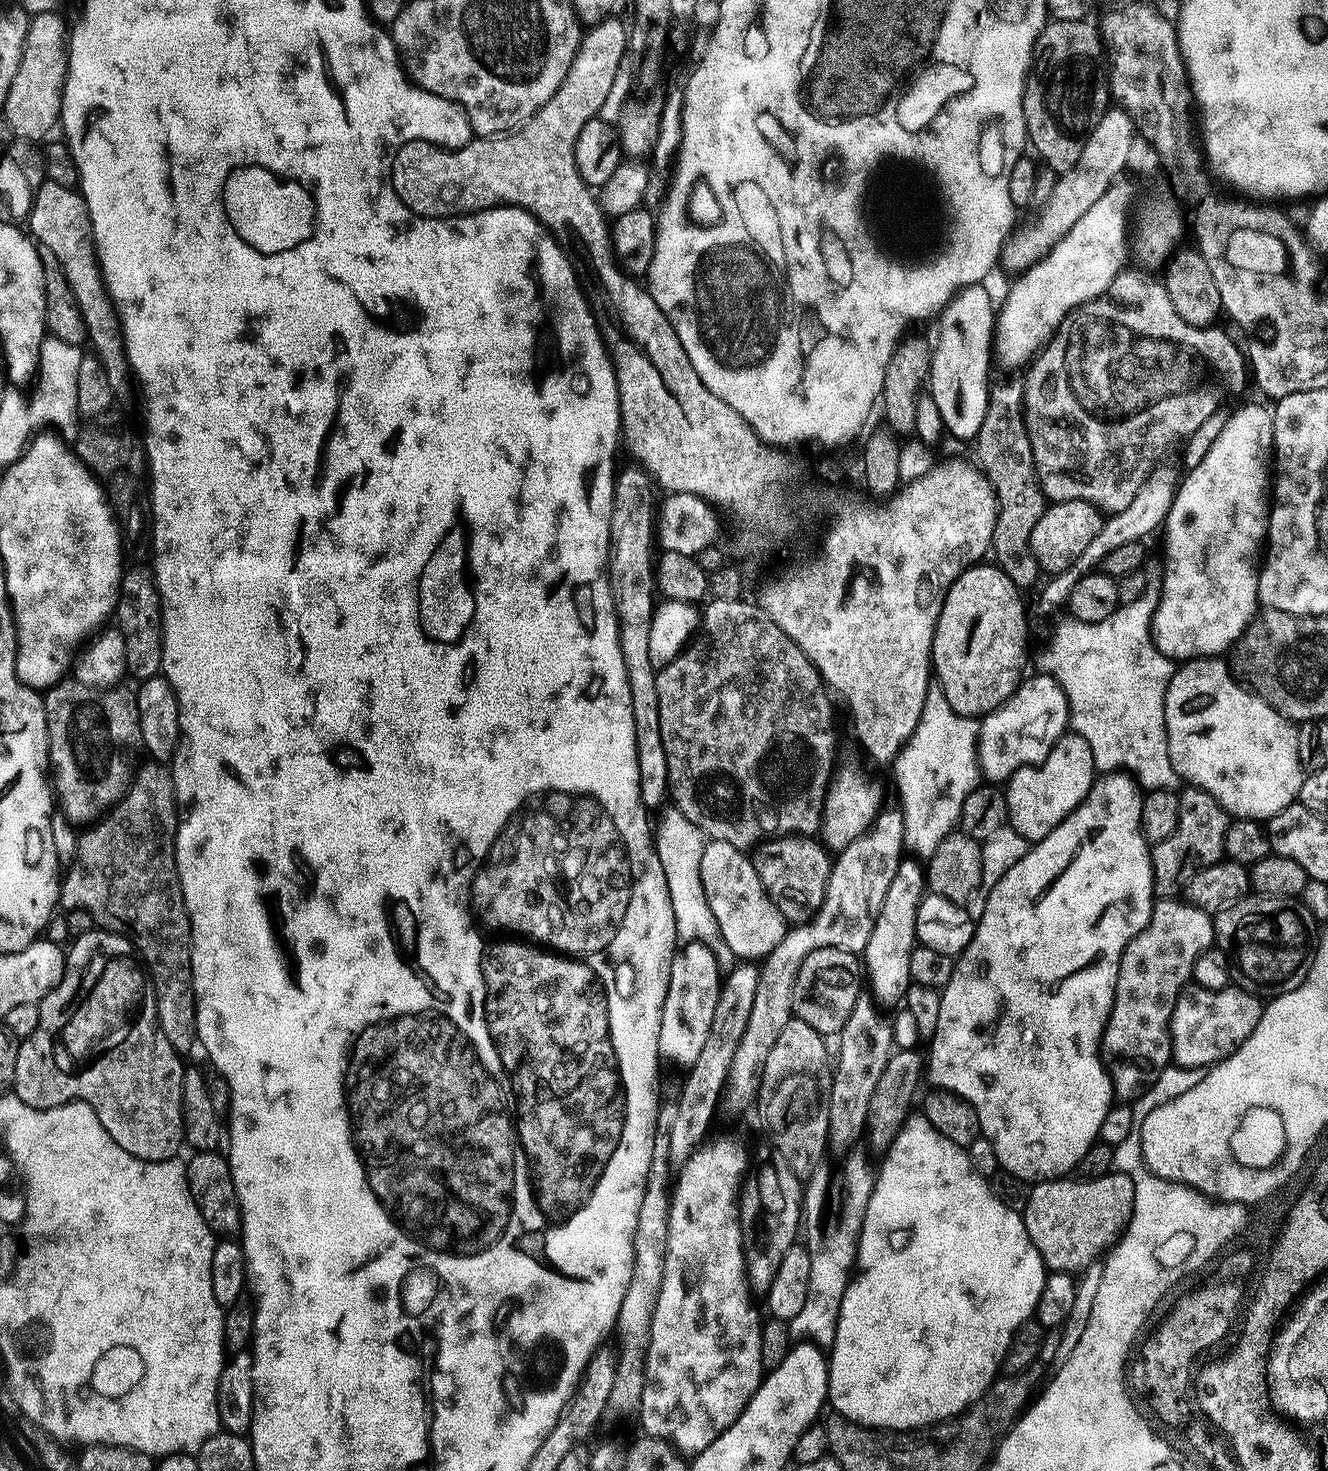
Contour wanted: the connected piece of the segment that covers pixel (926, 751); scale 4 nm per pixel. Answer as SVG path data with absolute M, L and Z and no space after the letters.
M939 686L929 687L926 706L914 734L890 764L904 803L902 827L904 846L909 853L931 854L938 842L957 831L962 802L966 802L966 794L975 790L982 780L979 739L979 723L973 717L955 712Z

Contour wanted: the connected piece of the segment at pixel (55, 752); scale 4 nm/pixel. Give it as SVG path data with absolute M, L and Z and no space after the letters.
M65 678L43 693L48 758L51 771L56 771L54 796L59 811L73 825L87 825L111 808L124 795L133 775L136 751L142 748L140 719L135 695L122 689L91 688Z

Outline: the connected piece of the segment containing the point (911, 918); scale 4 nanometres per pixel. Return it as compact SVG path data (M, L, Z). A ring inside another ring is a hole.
M901 859L894 879L890 881L890 887L886 890L886 898L882 898L882 910L878 910L878 918L870 934L870 942L866 942L862 953L863 967L866 969L867 977L869 974L872 978L873 990L871 991L883 1003L903 1001L904 992L912 984L910 954L918 943L916 938L918 906L926 895L926 868L916 860L919 859Z

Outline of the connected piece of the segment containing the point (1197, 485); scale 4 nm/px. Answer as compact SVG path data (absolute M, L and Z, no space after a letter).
M1244 404L1224 425L1220 433L1212 440L1212 445L1204 452L1204 457L1188 472L1188 477L1179 481L1176 496L1162 525L1164 532L1164 580L1160 584L1160 601L1152 619L1152 638L1163 656L1176 662L1197 659L1198 654L1219 653L1220 644L1235 645L1238 637L1244 633L1245 624L1249 624L1252 615L1248 613L1248 562L1258 562L1248 554L1248 536L1256 536L1256 528L1268 528L1270 504L1256 504L1256 488L1270 488L1270 453L1272 446L1272 412L1260 404Z

